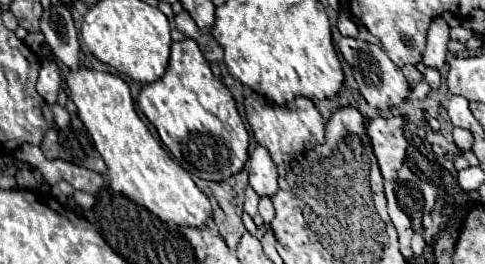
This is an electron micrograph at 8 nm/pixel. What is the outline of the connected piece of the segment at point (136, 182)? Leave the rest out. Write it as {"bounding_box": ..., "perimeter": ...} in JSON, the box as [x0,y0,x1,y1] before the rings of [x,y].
{"bounding_box":[66,69,212,227],"perimeter":[[[74,69],[66,73],[66,87],[70,99],[78,107],[78,115],[94,139],[110,177],[110,187],[116,193],[126,195],[138,205],[146,207],[164,223],[178,227],[200,227],[212,215],[208,197],[196,187],[188,171],[174,163],[162,145],[150,135],[134,109],[130,87],[120,75],[112,75],[96,69]]]}

